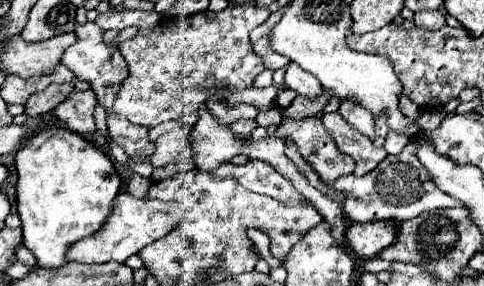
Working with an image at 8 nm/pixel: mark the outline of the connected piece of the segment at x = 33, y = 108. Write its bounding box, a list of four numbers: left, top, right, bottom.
[23,85,65,119]

